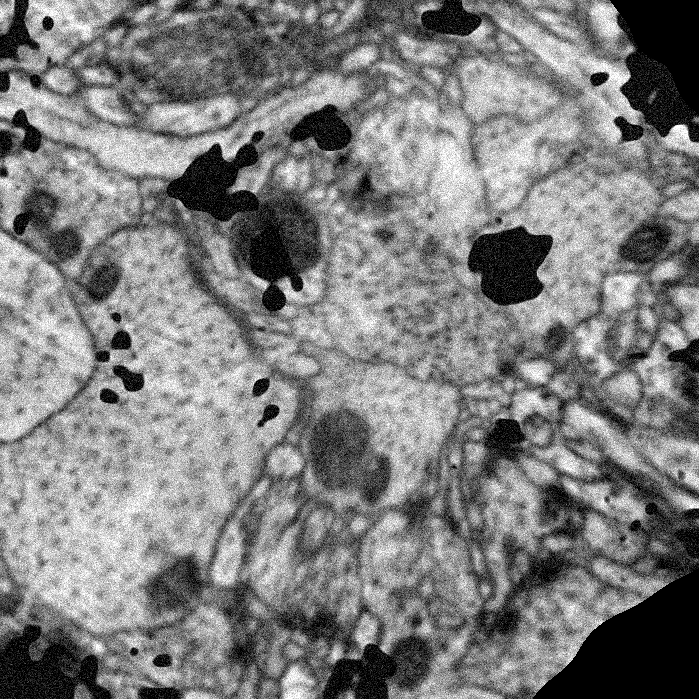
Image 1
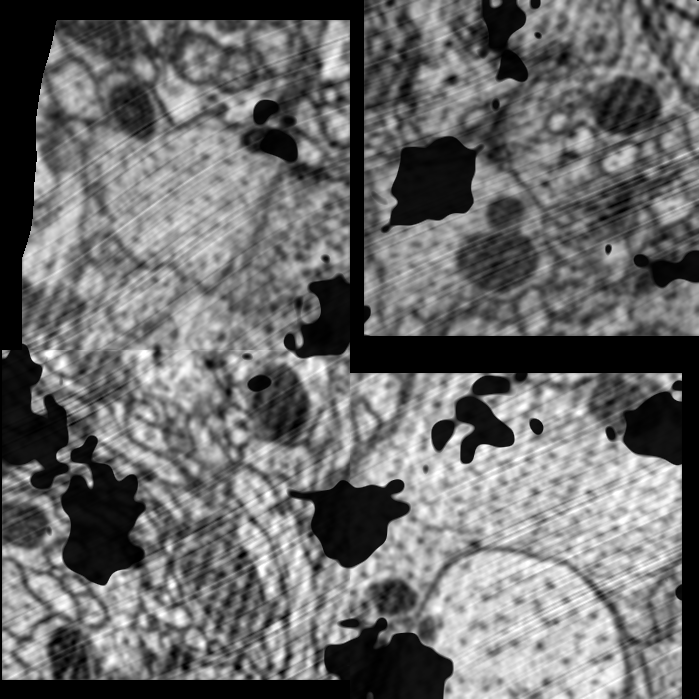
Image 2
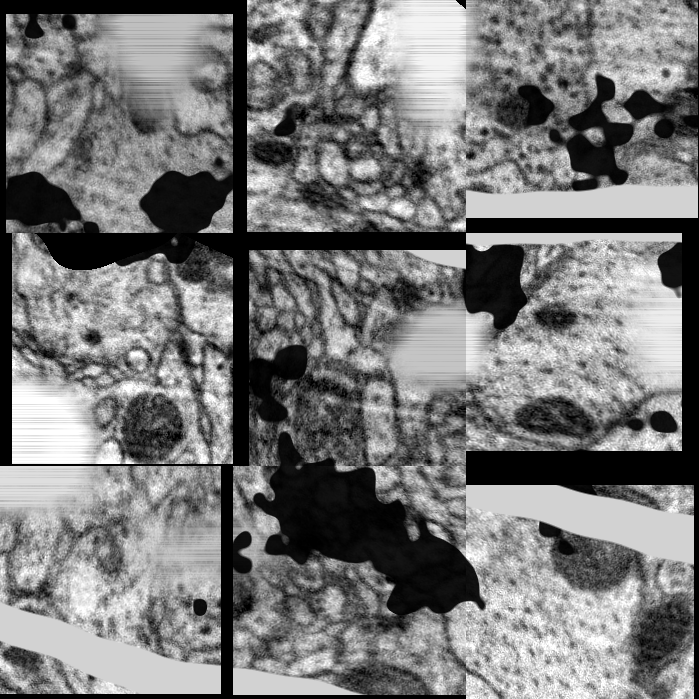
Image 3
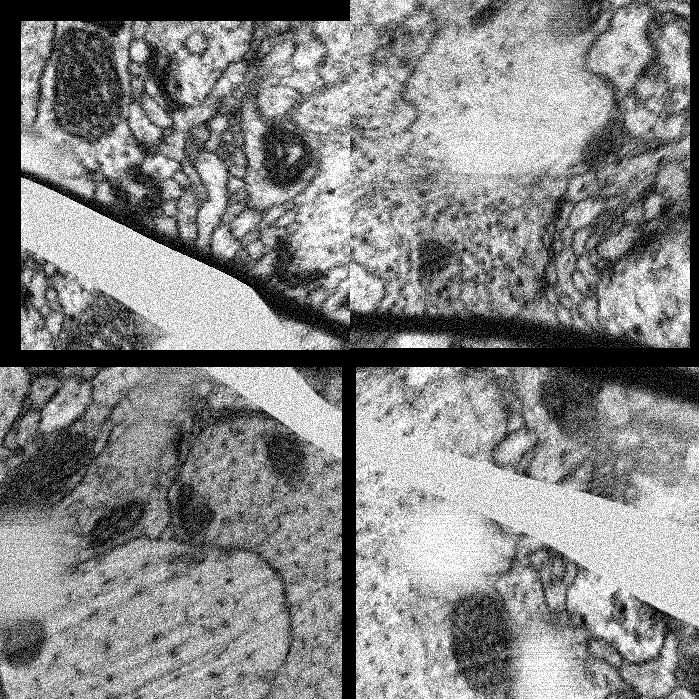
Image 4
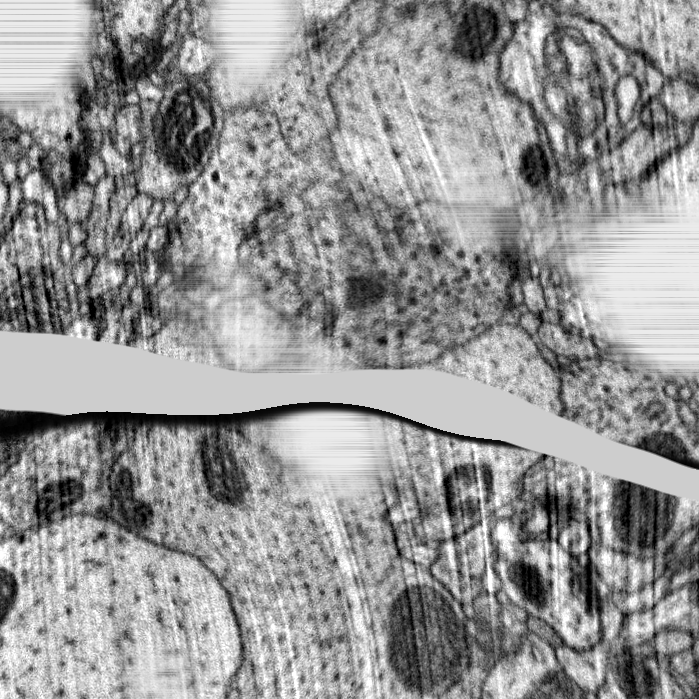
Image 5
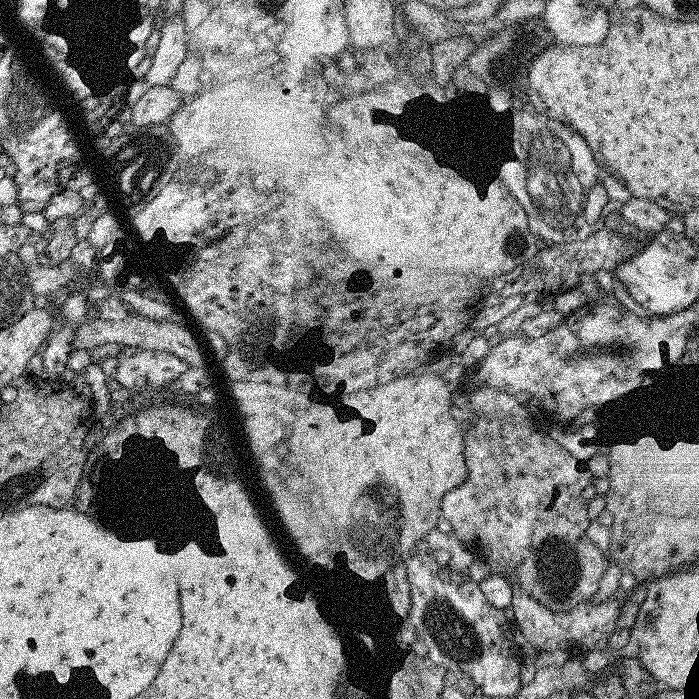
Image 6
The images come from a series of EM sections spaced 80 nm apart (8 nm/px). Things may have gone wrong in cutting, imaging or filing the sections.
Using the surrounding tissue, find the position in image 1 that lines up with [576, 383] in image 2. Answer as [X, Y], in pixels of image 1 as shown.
[212, 547]

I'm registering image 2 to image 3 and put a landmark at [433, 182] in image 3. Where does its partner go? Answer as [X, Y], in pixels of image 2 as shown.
[416, 113]

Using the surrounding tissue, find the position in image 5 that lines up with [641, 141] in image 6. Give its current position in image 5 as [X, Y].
[655, 19]

